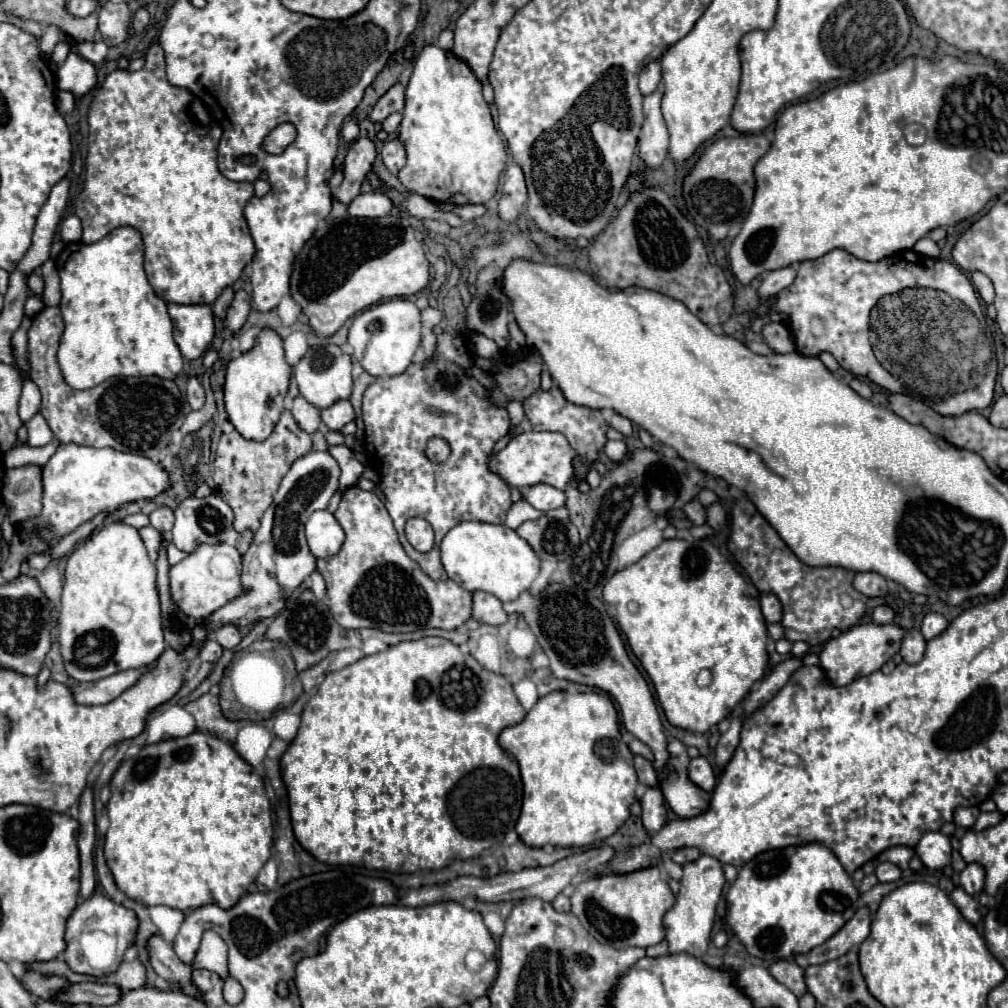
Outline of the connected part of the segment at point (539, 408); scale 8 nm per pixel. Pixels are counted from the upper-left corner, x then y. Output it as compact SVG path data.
M553 386L549 392L535 390L529 398L525 398L523 406L525 406L525 416L527 416L527 420L531 422L533 430L549 430L549 432L561 432L561 434L565 434L565 438L569 440L569 444L579 452L579 456L581 456L581 460L583 460L583 462L575 462L577 480L579 480L579 490L589 490L589 484L587 484L587 480L585 480L587 470L589 470L589 464L599 458L597 452L599 452L599 450L605 446L605 442L607 442L607 438L605 438L607 422L603 420L601 412L599 412L599 410L585 408L585 406L575 406L575 404L567 402L565 396L561 394L559 386Z

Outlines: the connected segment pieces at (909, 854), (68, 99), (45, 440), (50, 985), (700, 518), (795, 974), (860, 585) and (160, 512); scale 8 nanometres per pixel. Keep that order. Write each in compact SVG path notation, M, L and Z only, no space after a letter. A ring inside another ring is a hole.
M893 846L893 848L889 848L889 850L885 850L885 852L881 852L879 856L877 856L877 860L879 862L893 862L895 866L899 866L901 870L905 870L907 866L909 866L909 860L913 858L913 850L911 848L907 848L907 846Z
M59 92L59 94L57 94L57 108L61 110L61 114L71 112L71 110L75 108L75 98L73 98L73 94L69 94L69 92Z
M39 412L29 420L27 430L29 430L27 444L33 446L33 448L35 446L45 446L45 444L49 444L53 440L53 432L49 430L49 424L45 422L45 418Z
M27 972L21 982L23 982L23 986L33 996L39 996L43 1000L49 1000L53 994L57 994L57 990L61 990L61 986L69 984L65 978L59 978L59 976L41 976L37 972Z
M699 500L687 502L687 504L683 506L683 512L685 512L685 516L687 516L687 520L689 520L691 524L695 524L695 526L705 524L705 508L701 506Z
M779 960L769 968L769 972L777 982L781 982L789 990L793 990L793 994L797 994L797 998L801 998L807 992L805 970L801 966L797 966L793 960Z
M859 572L859 574L855 574L853 586L861 594L865 594L869 598L873 598L873 596L885 596L887 594L887 582L877 572Z
M161 506L155 512L151 512L149 518L151 518L151 526L161 532L169 532L173 528L173 510L167 506Z

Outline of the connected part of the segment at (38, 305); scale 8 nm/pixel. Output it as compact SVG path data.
M29 296L25 301L25 314L33 317L43 309L43 301L37 296Z

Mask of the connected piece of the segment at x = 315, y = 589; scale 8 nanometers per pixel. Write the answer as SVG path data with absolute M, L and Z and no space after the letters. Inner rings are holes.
M313 572L311 576L309 576L309 588L311 588L311 592L317 596L317 598L325 598L325 580L321 578L321 574L317 574L317 572Z

